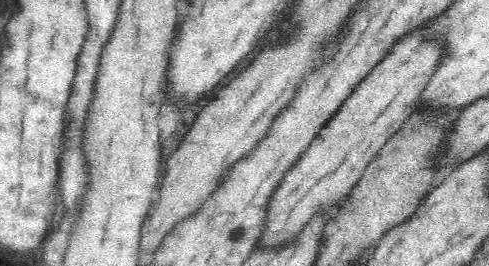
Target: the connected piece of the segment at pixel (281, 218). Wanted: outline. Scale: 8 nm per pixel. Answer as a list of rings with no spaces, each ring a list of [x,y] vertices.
[[[422,29],[398,41],[398,45],[394,45],[390,51],[390,56],[376,64],[372,73],[348,96],[338,113],[312,140],[306,153],[302,153],[302,157],[274,190],[267,213],[267,226],[259,245],[278,245],[290,241],[320,205],[336,203],[338,199],[349,195],[386,140],[414,112],[420,93],[425,90],[432,71],[443,55],[441,47],[437,45],[421,45],[424,39],[425,29]]]

